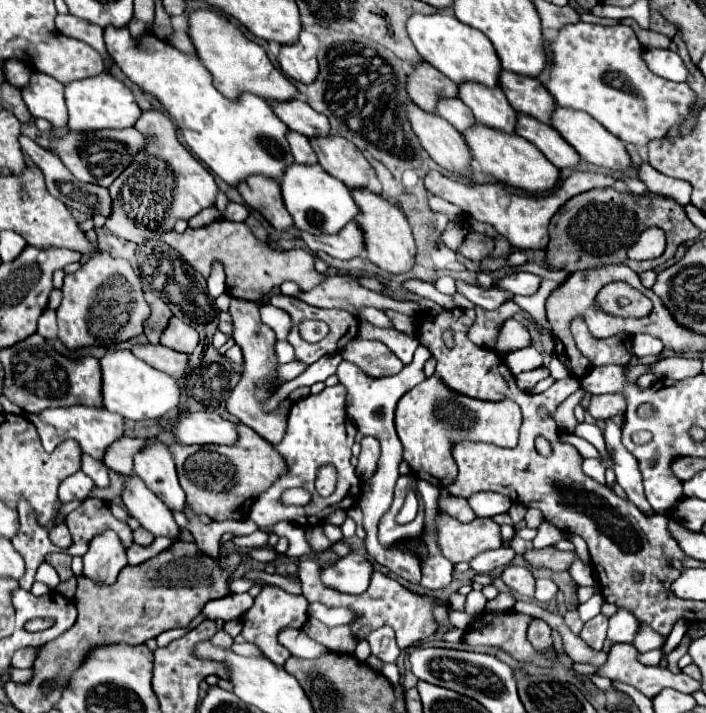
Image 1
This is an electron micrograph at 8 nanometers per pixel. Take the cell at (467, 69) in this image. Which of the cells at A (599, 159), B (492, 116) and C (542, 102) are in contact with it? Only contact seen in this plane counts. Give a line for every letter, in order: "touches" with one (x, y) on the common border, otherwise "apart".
A: apart
B: touches (479, 83)
C: touches (498, 75)

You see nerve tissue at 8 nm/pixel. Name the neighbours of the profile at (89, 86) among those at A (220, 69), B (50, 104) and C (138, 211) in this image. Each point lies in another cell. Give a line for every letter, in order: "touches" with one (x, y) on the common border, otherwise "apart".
A: apart
B: touches (65, 105)
C: touches (138, 119)

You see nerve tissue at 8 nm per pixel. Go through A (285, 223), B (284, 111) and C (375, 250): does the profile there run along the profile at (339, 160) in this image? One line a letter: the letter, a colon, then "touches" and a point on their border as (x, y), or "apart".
A: apart
B: touches (319, 135)
C: touches (358, 188)

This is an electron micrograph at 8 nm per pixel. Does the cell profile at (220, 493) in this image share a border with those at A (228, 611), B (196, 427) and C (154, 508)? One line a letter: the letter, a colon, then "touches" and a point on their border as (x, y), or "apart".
A: apart
B: touches (213, 443)
C: apart

